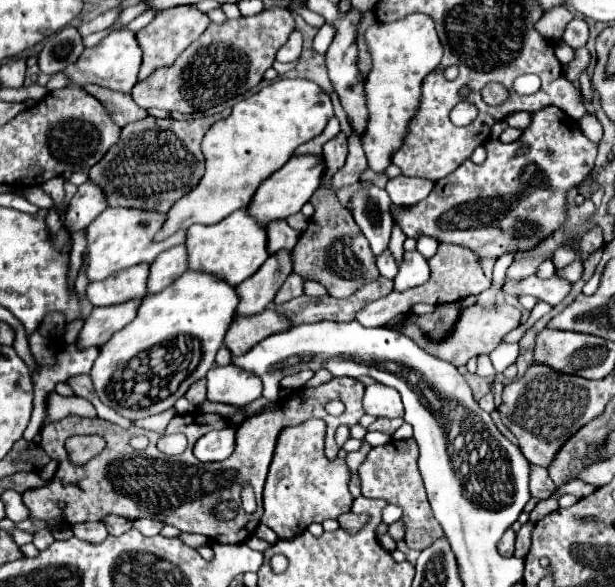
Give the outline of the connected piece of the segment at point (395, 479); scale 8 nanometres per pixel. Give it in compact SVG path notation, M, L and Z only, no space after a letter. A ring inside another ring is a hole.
M413 437L405 440L393 439L385 445L371 448L365 463L359 469L359 477L361 477L363 497L377 497L403 507L403 521L407 527L405 541L411 549L423 551L431 543L443 537L443 529L439 527L437 519L431 515L431 505L427 503L423 477L419 475L419 469L417 469L417 457L419 457L419 451ZM383 485L393 485L393 487L383 487Z

